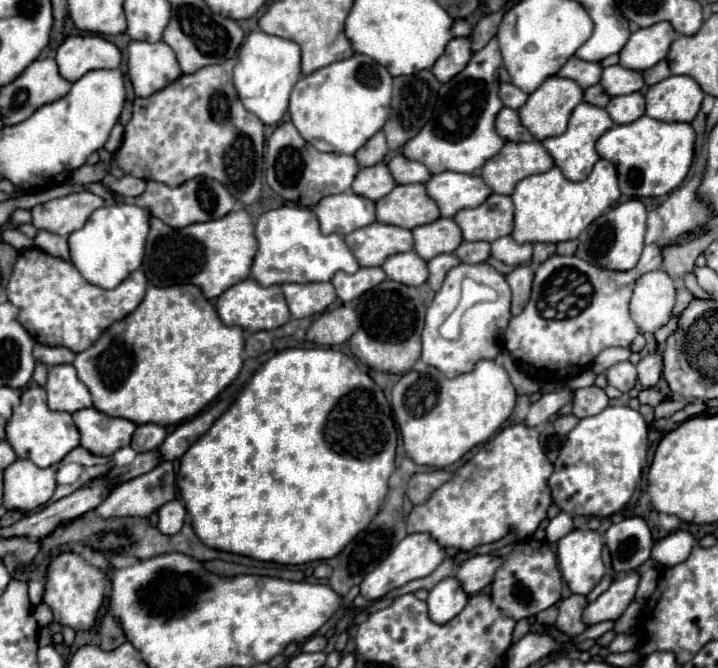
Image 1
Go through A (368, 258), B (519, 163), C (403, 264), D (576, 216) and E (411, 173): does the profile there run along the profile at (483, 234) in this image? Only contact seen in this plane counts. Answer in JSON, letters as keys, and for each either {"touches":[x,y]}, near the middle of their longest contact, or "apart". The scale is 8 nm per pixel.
{"A":"apart","B":{"touches":[501,194]},"C":"apart","D":{"touches":[513,214]},"E":"apart"}

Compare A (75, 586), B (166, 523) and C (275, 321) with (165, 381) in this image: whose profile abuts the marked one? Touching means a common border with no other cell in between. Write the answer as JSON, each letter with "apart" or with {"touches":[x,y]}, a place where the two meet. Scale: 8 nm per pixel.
{"A":"apart","B":"apart","C":{"touches":[223,322]}}

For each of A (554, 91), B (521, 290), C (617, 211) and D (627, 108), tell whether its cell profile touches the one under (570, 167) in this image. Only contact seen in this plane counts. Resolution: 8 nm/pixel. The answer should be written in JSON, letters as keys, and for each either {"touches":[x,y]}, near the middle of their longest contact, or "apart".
{"A":{"touches":[567,124]},"B":"apart","C":"apart","D":{"touches":[609,115]}}

